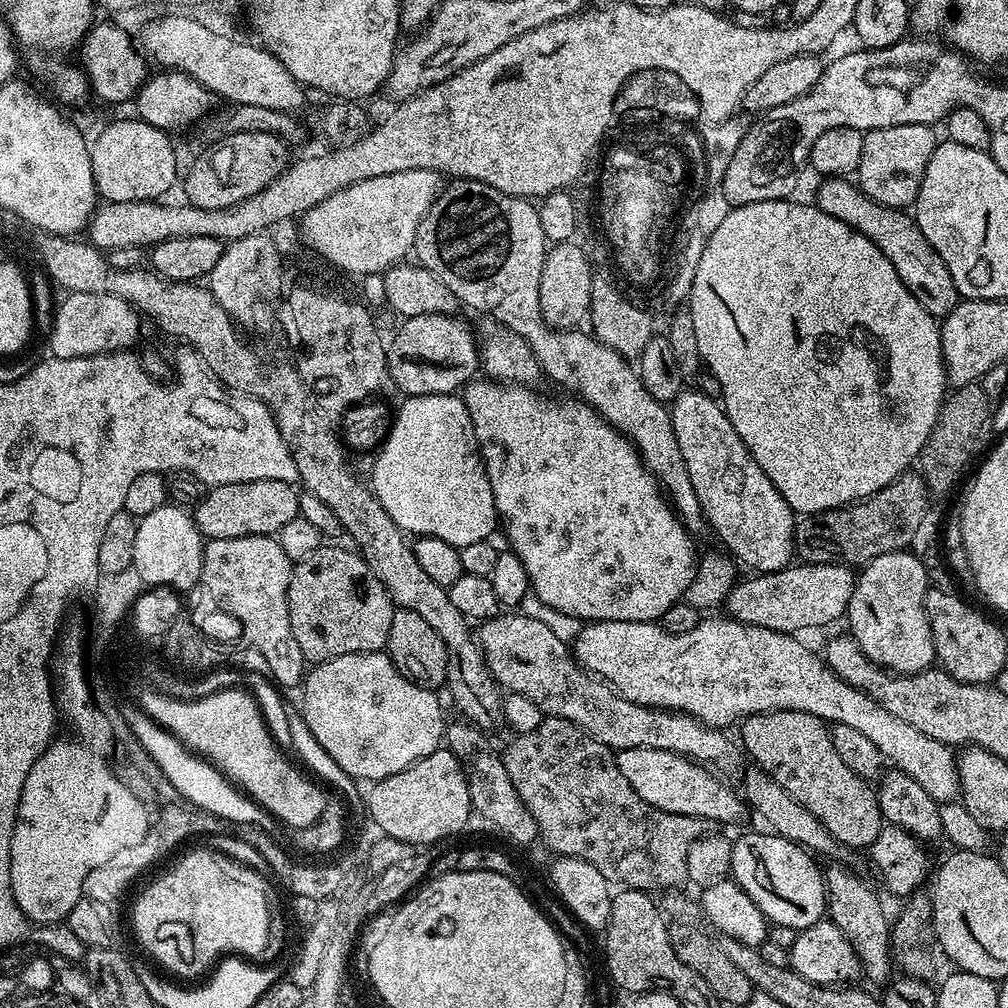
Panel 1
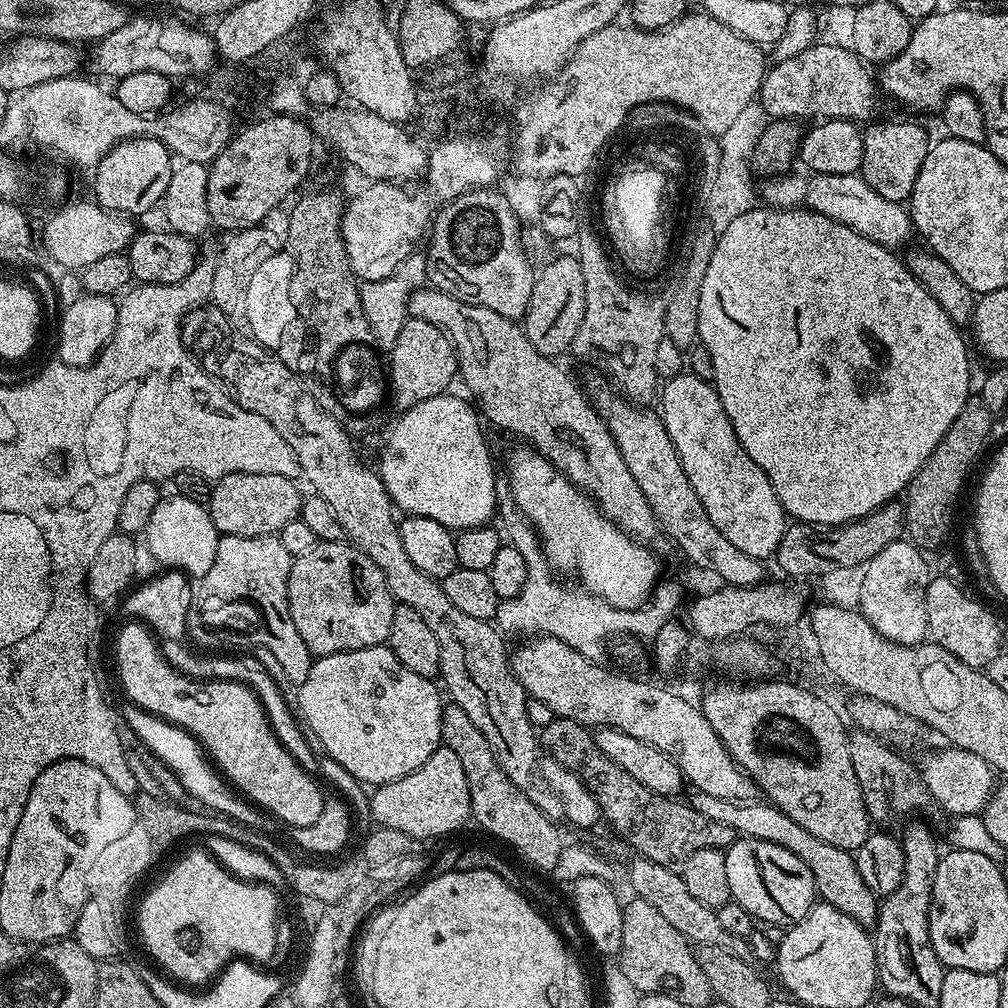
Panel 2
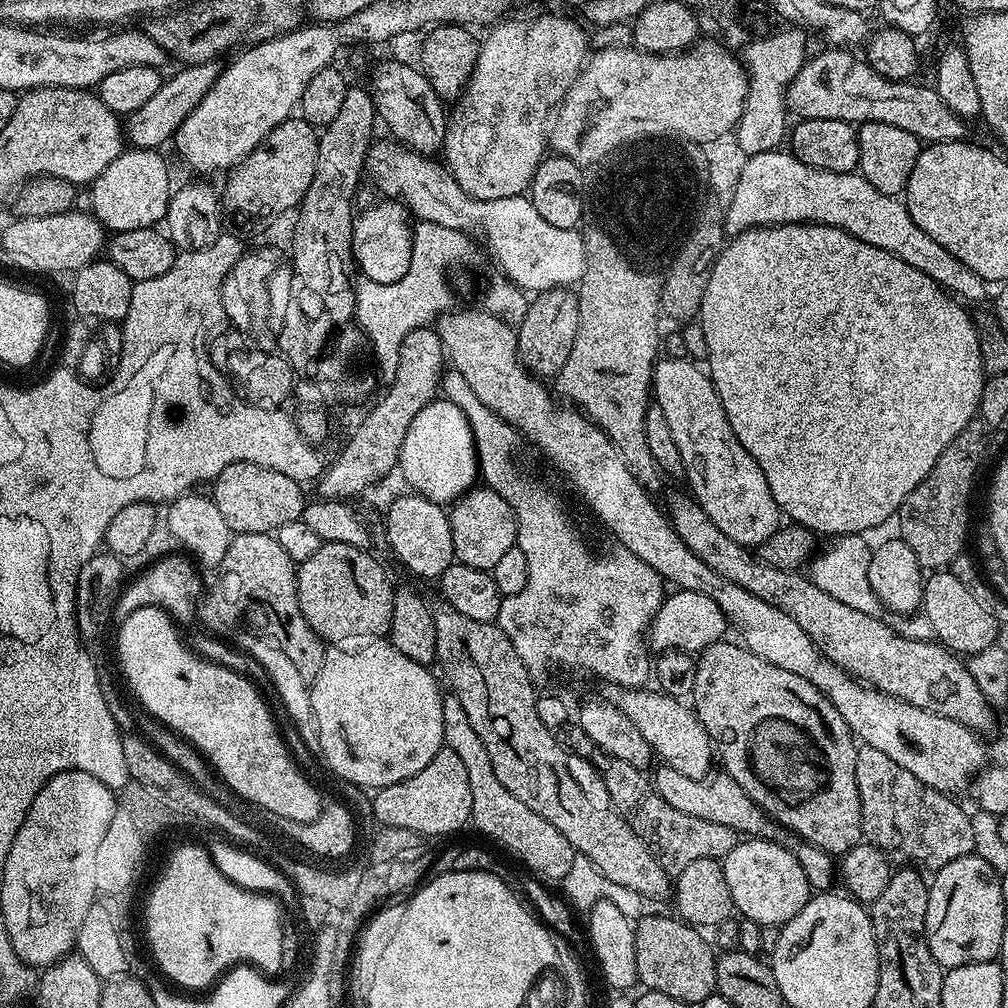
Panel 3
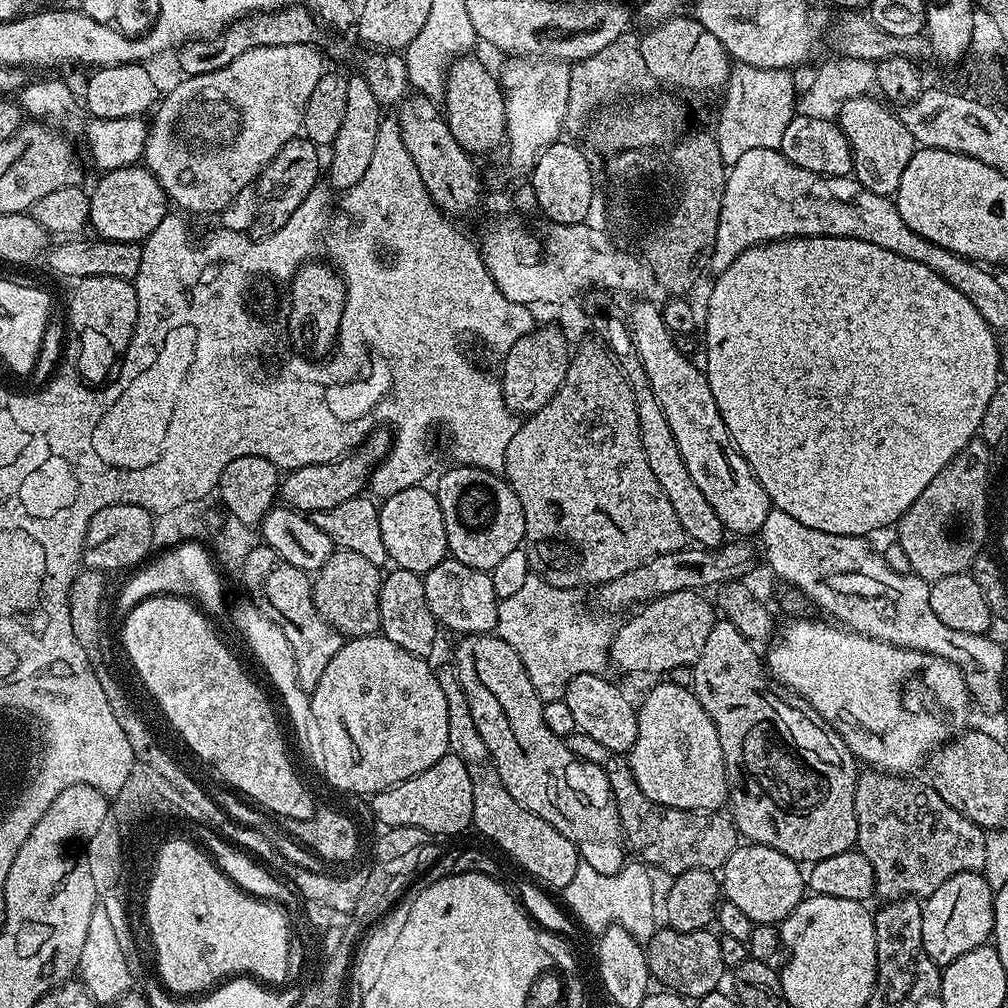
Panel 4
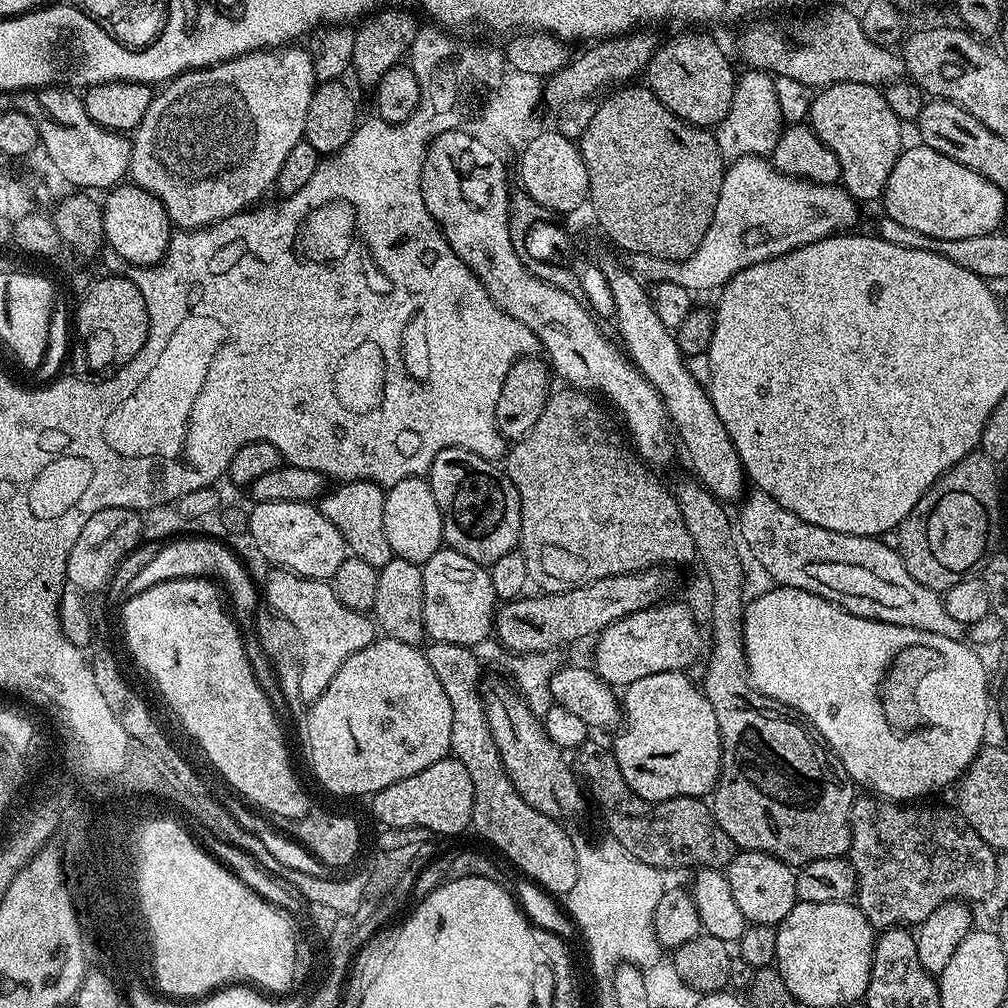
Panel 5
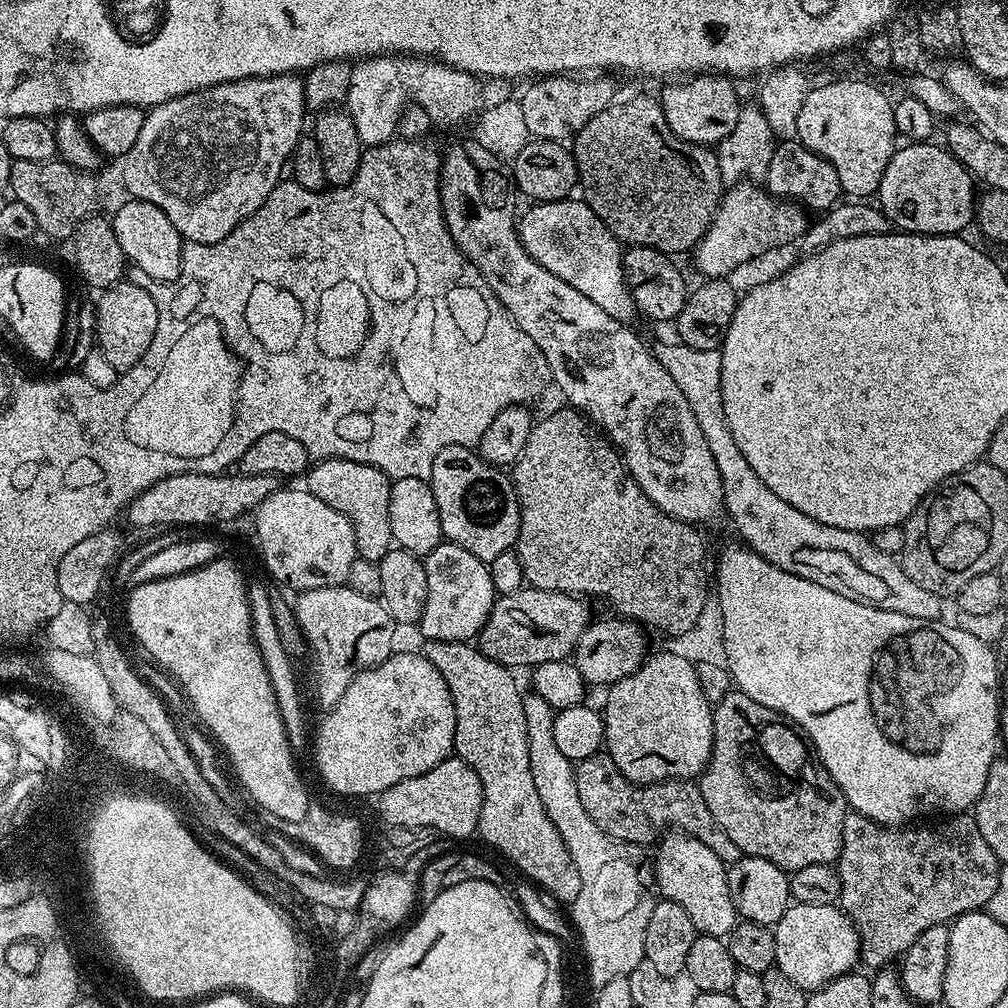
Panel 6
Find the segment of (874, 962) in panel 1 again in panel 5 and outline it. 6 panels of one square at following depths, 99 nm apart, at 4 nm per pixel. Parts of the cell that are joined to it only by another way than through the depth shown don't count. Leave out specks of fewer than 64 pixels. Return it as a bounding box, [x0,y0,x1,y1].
[614,672,720,802]

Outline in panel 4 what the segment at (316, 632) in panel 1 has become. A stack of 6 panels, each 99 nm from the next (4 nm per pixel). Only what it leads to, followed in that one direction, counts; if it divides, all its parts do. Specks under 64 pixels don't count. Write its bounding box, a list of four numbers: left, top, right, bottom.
[312,551,382,637]

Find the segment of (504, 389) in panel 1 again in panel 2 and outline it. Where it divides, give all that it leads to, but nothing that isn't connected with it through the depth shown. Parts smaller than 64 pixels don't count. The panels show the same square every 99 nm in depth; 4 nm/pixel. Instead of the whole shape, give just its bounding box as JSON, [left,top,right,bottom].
[508,446,661,608]

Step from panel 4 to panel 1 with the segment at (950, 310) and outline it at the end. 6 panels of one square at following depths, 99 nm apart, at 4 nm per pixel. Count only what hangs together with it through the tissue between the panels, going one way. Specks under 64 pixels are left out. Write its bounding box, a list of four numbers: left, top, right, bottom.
[686,198,948,514]

